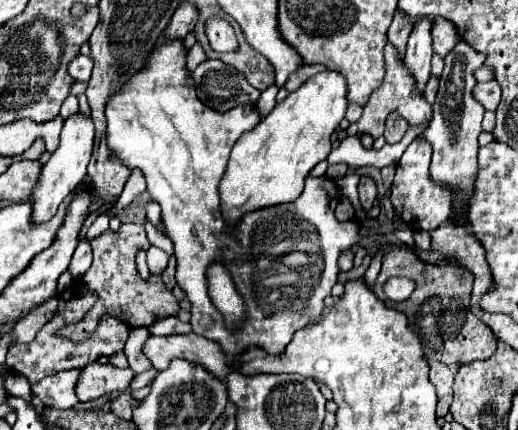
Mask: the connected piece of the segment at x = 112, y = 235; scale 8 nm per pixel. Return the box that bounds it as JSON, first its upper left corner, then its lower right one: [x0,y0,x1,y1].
[60,223,180,343]

